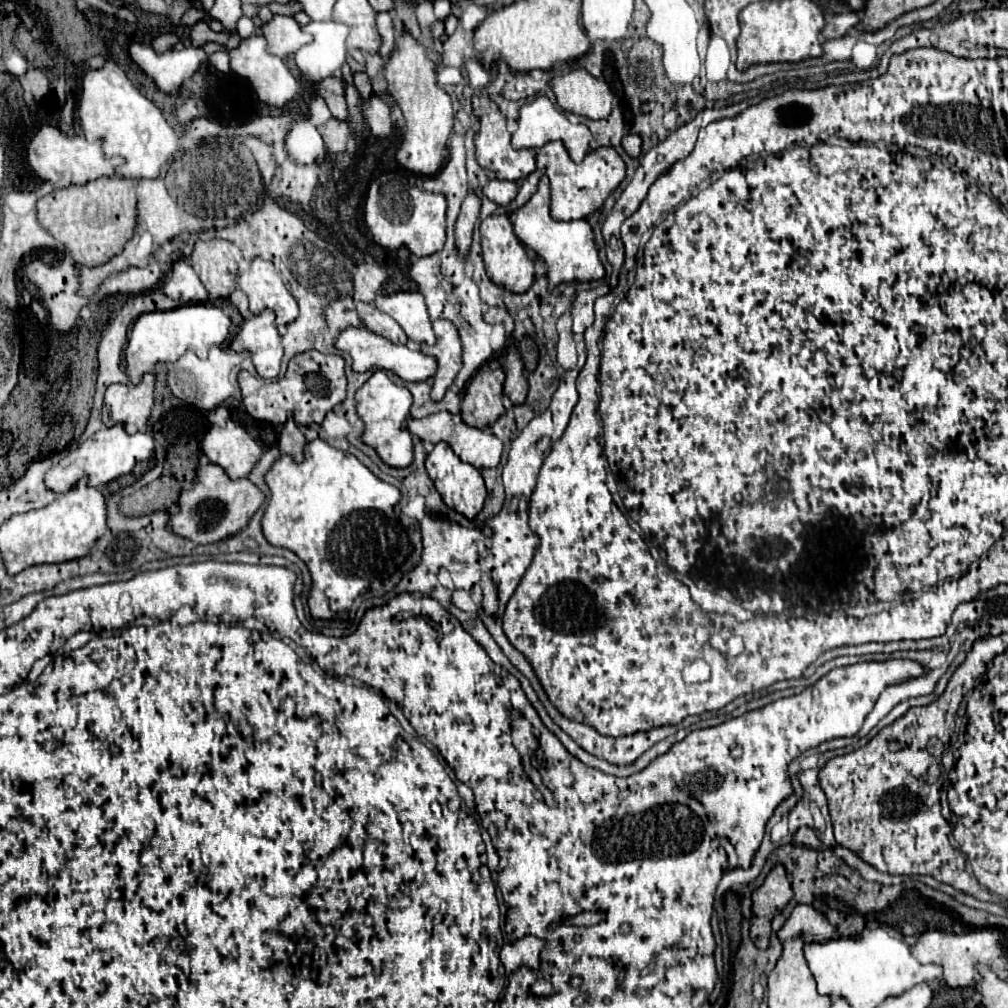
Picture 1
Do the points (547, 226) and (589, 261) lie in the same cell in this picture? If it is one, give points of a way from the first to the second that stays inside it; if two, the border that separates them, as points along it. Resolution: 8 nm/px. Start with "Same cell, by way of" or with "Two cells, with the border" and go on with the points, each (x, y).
Same cell, by way of (571, 246)

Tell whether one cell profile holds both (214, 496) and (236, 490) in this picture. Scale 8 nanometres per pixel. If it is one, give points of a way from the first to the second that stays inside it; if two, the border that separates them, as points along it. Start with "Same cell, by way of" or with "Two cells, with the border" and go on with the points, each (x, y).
Same cell, by way of (224, 491)

